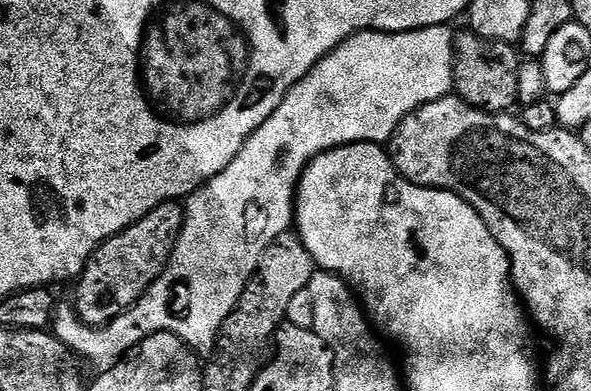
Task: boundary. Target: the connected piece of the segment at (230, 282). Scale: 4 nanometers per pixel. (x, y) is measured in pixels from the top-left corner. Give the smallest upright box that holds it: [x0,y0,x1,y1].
[52,25,455,369]

